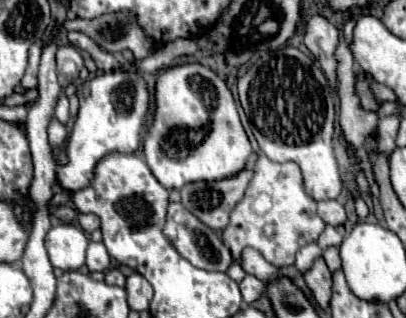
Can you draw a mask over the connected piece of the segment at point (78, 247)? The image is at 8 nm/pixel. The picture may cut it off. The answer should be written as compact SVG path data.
M57 224L45 236L49 260L61 270L79 270L85 264L85 250L89 238L73 224Z

